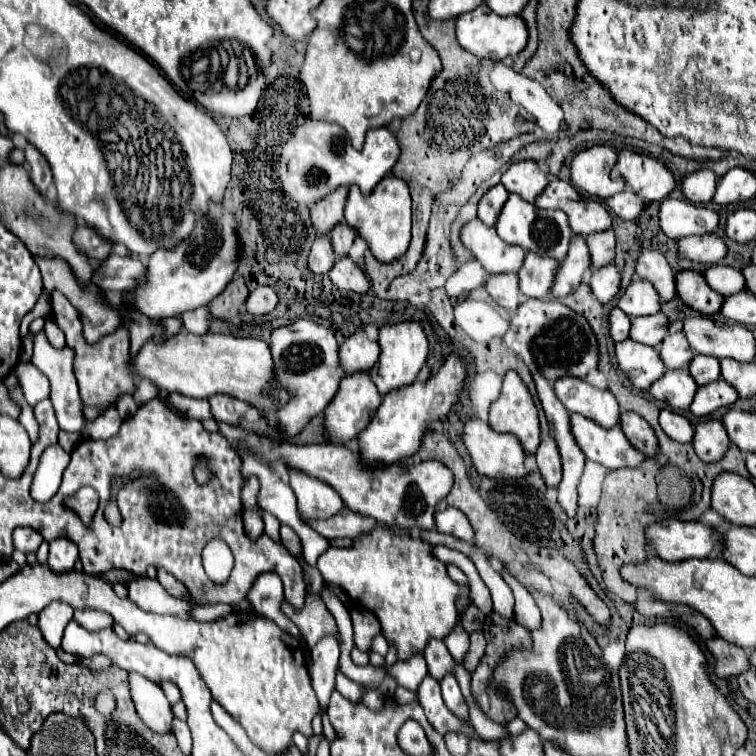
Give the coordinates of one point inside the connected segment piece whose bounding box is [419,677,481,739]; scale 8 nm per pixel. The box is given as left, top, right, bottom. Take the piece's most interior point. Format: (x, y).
(443, 721)

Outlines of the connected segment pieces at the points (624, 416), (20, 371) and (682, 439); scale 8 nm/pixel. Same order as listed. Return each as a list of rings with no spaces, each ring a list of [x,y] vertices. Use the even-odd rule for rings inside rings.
[[[623,411],[621,413],[621,429],[627,437],[627,441],[645,457],[655,457],[655,433],[651,433],[651,427],[647,421],[643,421],[637,413]]]
[[[19,363],[15,367],[15,373],[19,375],[23,395],[31,407],[49,397],[49,379],[37,367],[33,367],[31,363]]]
[[[663,409],[659,413],[659,425],[665,431],[665,435],[677,443],[689,443],[693,437],[693,425],[675,411]]]

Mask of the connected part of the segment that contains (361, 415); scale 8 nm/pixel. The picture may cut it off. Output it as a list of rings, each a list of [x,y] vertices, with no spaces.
[[[367,371],[355,373],[351,377],[343,377],[339,383],[337,395],[323,411],[323,419],[325,419],[323,429],[325,429],[325,435],[329,437],[329,443],[347,445],[353,437],[357,437],[367,427],[367,421],[371,421],[371,417],[375,415],[379,401],[381,401],[379,393],[377,393],[375,385],[371,385],[371,377],[367,377]]]

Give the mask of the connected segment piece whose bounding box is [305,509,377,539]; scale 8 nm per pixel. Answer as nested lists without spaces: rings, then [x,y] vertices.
[[[343,509],[343,513],[339,513],[339,517],[331,517],[329,521],[305,521],[313,531],[317,531],[321,537],[327,539],[335,539],[335,537],[355,537],[355,533],[361,533],[363,529],[373,529],[377,527],[375,521],[365,517],[359,517],[357,513],[349,513],[349,509]]]

